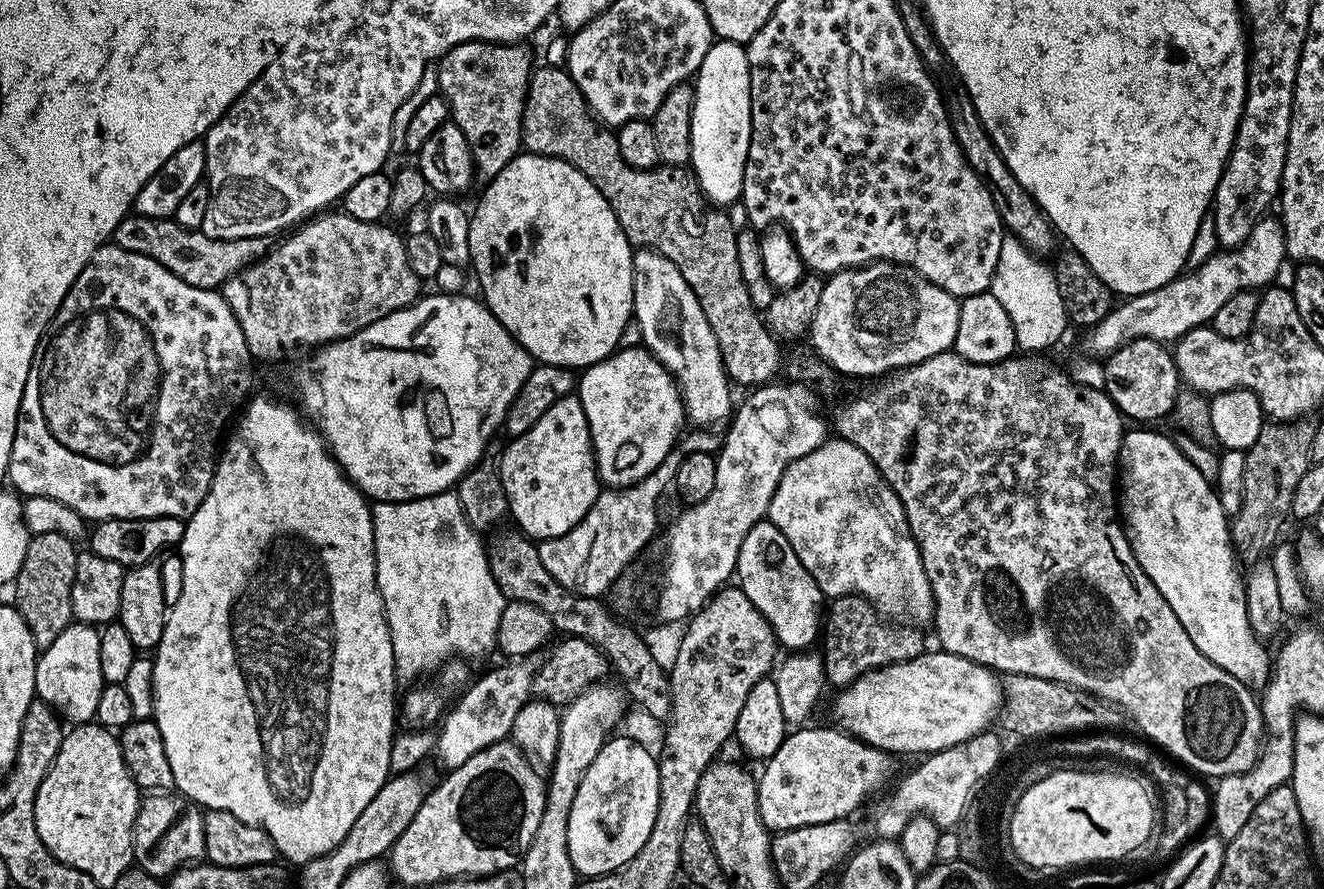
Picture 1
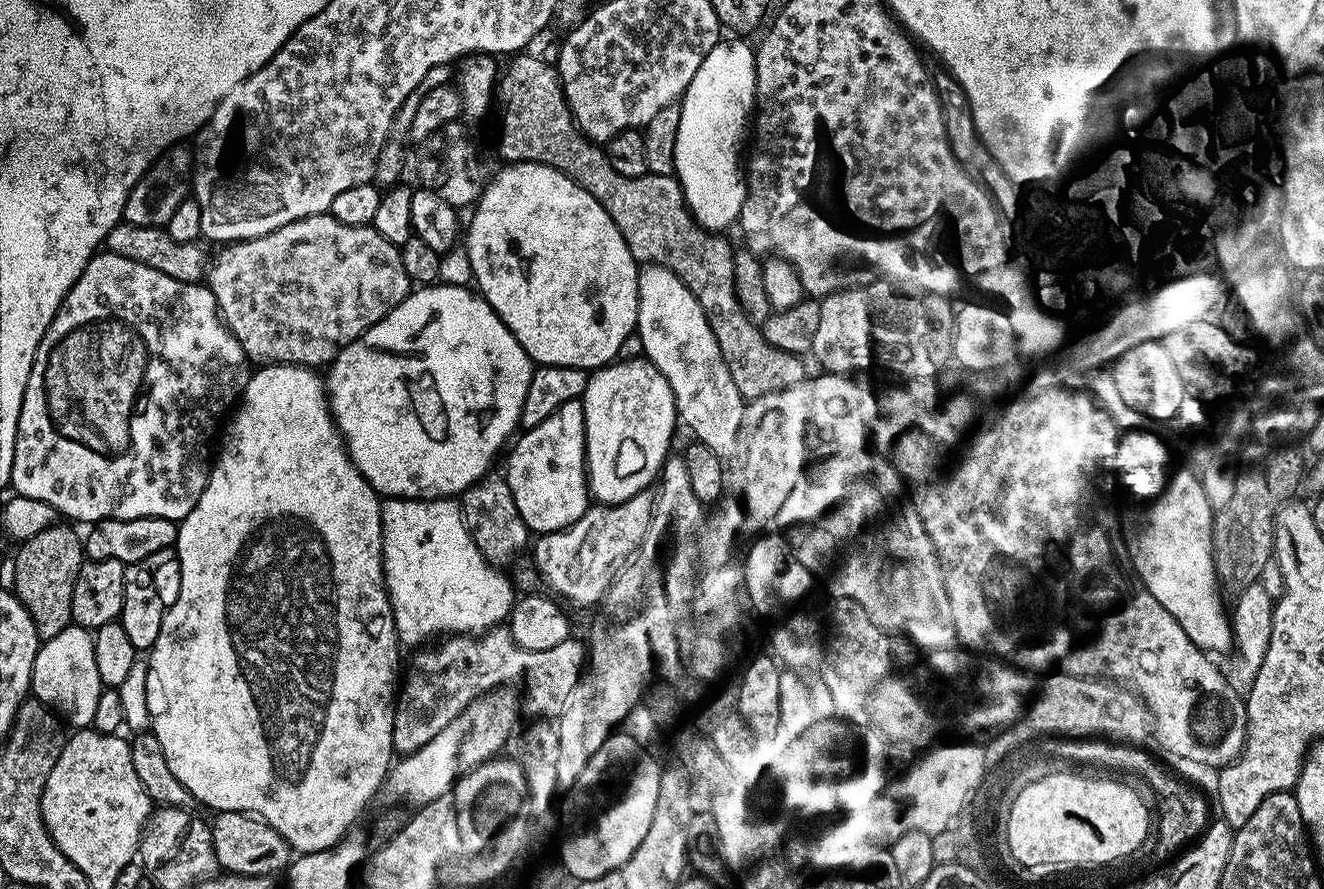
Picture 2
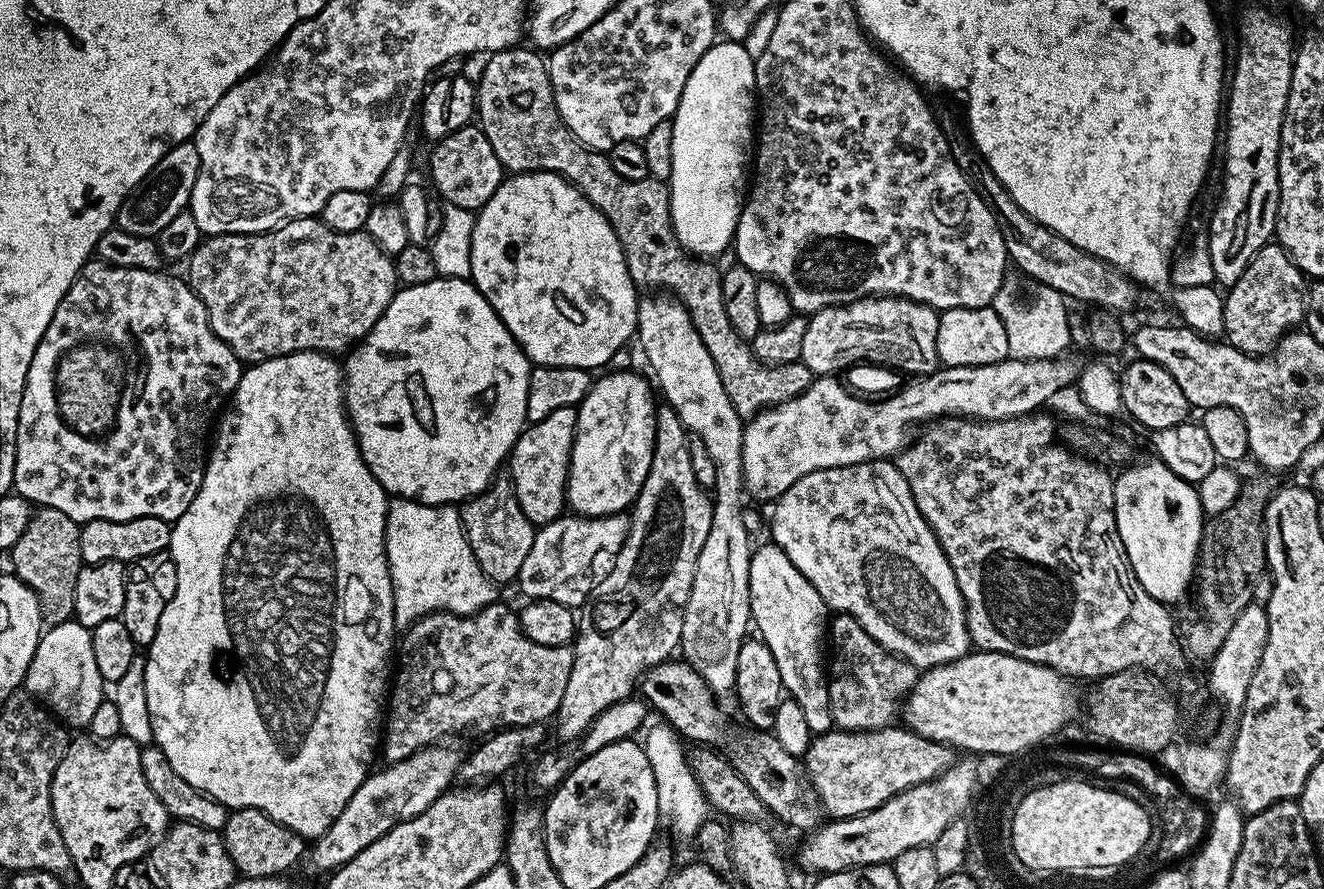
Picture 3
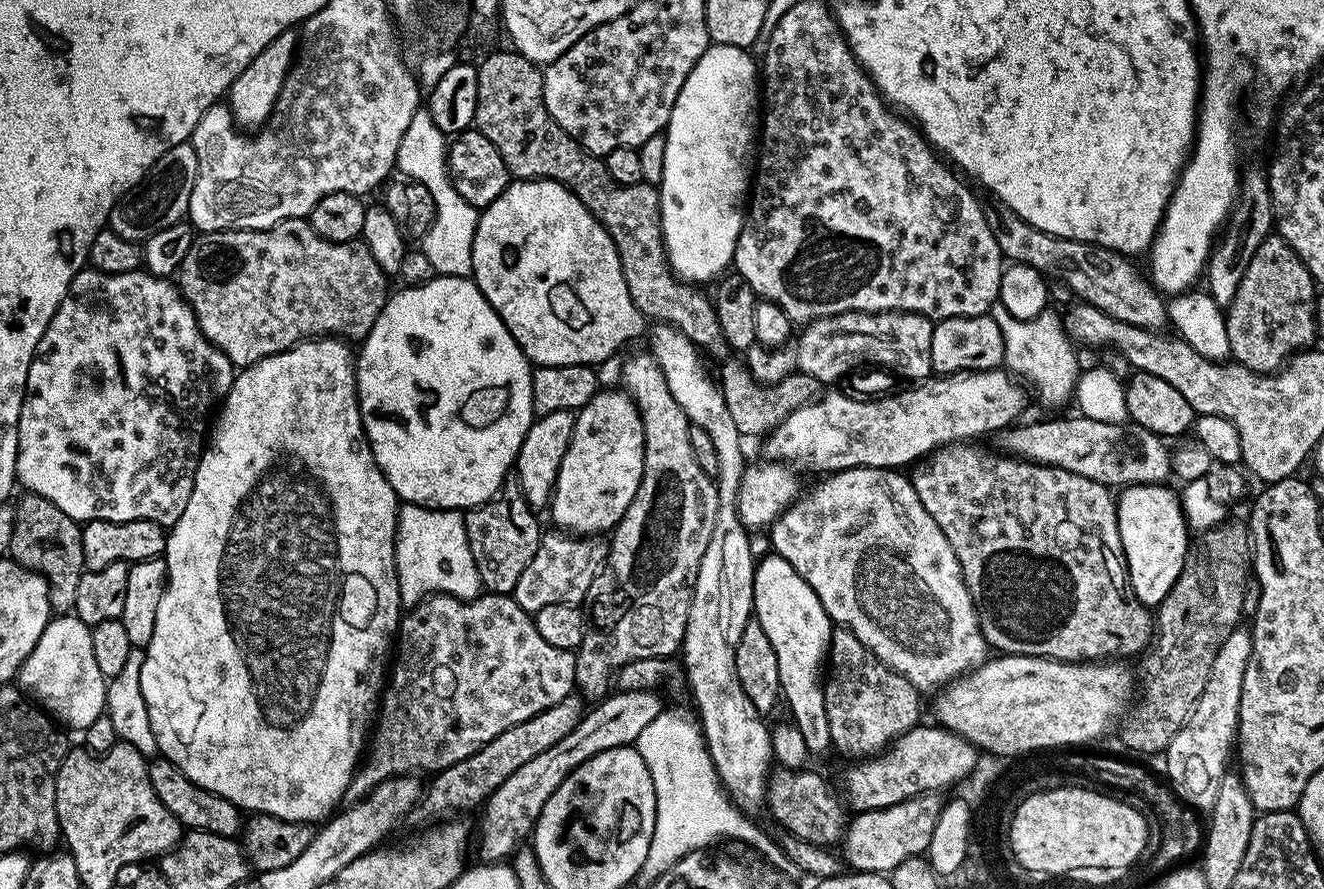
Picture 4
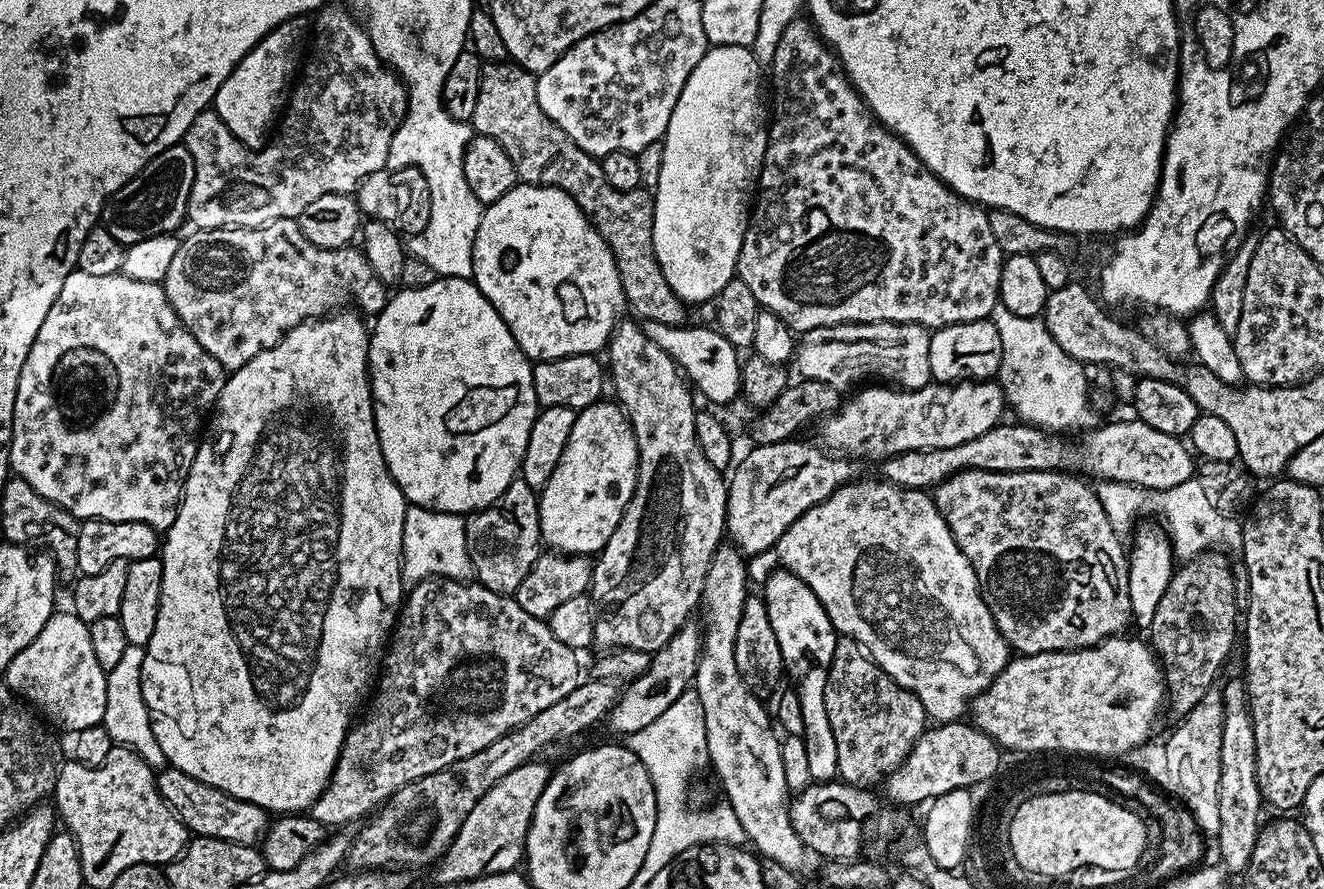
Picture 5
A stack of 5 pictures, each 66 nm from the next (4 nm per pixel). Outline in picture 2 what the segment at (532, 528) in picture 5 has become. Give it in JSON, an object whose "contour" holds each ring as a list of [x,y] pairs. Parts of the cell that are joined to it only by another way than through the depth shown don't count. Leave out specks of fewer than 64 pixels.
{"contour":[[[496,470],[489,471],[462,493],[458,503],[470,538],[474,538],[474,546],[478,546],[482,558],[493,568],[511,565],[517,559],[515,556],[527,546],[530,533],[518,514],[518,506],[514,506],[514,494],[510,494],[507,479],[501,473],[499,476]]]}

